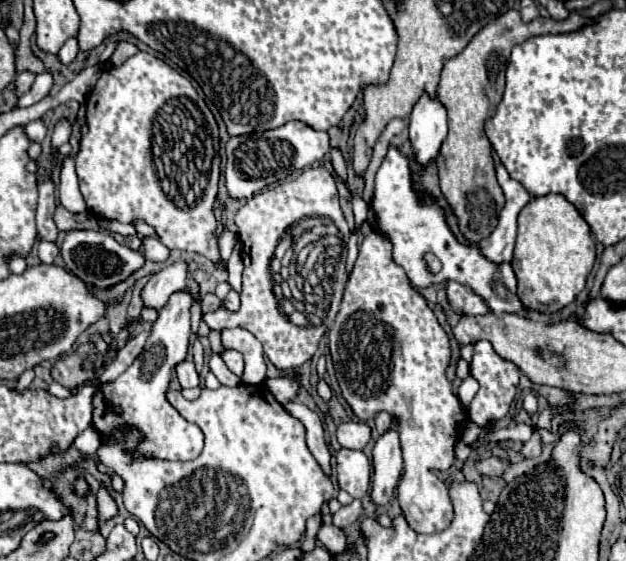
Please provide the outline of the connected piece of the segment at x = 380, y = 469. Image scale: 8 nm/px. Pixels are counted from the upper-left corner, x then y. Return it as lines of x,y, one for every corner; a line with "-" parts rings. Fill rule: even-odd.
391,416
391,428
387,428
373,448
373,486
369,498
375,506
385,506
399,482
403,470
401,444
397,436
397,416

